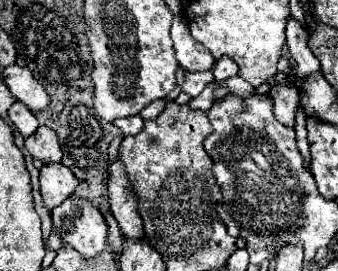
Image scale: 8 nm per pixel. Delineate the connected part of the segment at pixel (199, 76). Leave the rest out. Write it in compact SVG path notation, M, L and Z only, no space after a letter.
M207 70L207 72L191 72L191 74L185 74L185 82L181 84L181 92L189 94L191 98L197 98L201 94L201 90L215 82L213 74Z

